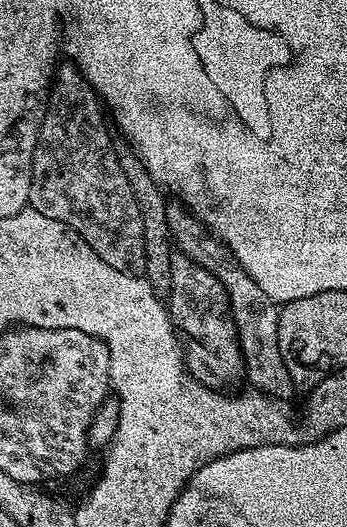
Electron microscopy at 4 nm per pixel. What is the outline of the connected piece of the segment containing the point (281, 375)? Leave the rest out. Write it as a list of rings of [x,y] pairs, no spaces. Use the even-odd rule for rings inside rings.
[[[175,201],[165,211],[165,227],[174,239],[176,248],[182,254],[213,272],[217,272],[224,284],[229,285],[229,312],[237,325],[237,342],[241,345],[241,356],[245,359],[245,373],[254,390],[269,397],[292,398],[295,386],[287,363],[283,363],[283,351],[279,351],[279,305],[267,291],[252,283],[231,285],[244,282],[244,274],[230,259],[228,250],[212,236],[204,225],[197,220],[180,202]]]

